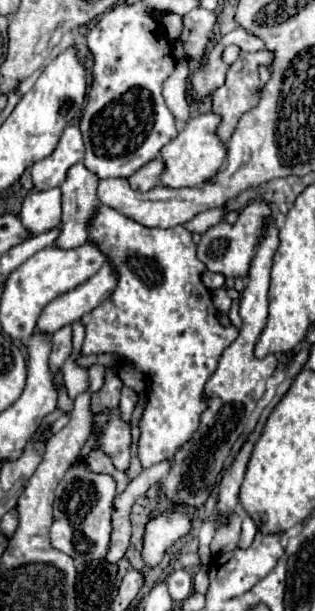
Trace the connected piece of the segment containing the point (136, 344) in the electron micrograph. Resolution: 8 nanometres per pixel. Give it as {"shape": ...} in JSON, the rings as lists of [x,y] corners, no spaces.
{"shape":[[[100,204],[96,208],[96,220],[88,224],[90,244],[96,244],[100,252],[104,252],[106,260],[116,270],[116,290],[112,296],[96,306],[92,312],[82,316],[82,324],[86,328],[86,338],[82,344],[82,354],[100,354],[100,352],[116,352],[124,360],[132,360],[138,370],[148,378],[148,404],[140,420],[140,440],[138,440],[138,456],[144,468],[150,468],[162,460],[174,456],[174,452],[192,438],[200,424],[200,414],[206,408],[202,400],[204,386],[216,364],[220,354],[232,340],[236,340],[238,330],[234,326],[220,326],[218,312],[212,304],[212,292],[202,284],[200,276],[206,270],[204,264],[196,258],[196,244],[192,242],[192,234],[184,226],[176,228],[144,228],[136,224],[136,220],[116,212]]]}

